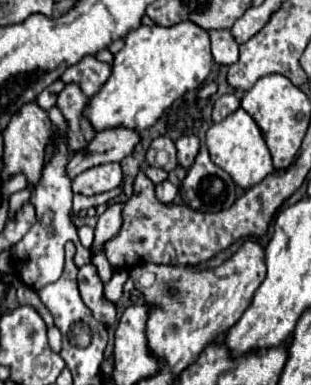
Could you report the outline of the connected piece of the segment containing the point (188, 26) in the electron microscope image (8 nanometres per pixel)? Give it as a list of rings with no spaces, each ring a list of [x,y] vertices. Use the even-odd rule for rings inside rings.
[[[185,21],[173,27],[141,25],[125,37],[125,47],[115,55],[109,79],[89,99],[83,115],[95,131],[113,127],[149,129],[175,99],[205,83],[211,65],[209,33],[201,31],[195,23]]]

